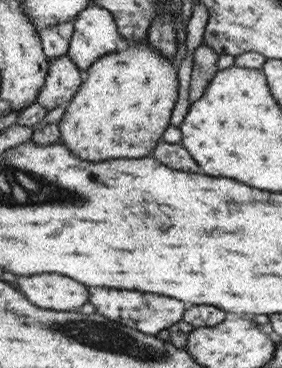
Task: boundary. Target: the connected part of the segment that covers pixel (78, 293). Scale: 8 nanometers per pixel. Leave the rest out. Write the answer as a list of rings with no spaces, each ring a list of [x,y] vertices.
[[[63,274],[21,276],[19,286],[31,302],[37,306],[47,306],[49,310],[81,310],[91,298],[85,284]]]

